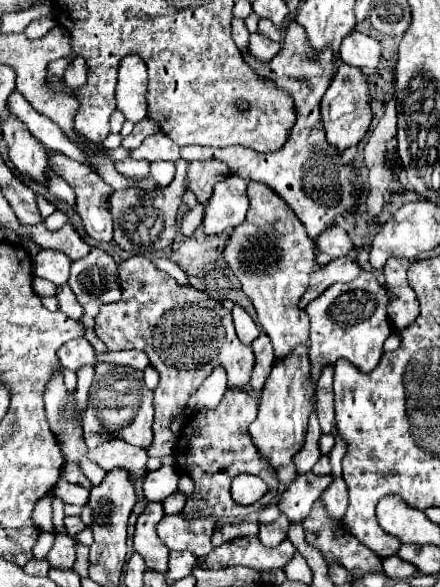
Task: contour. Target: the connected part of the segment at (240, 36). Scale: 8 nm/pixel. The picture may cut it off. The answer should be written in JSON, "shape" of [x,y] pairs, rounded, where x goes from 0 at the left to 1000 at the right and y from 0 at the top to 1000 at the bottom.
{"shape":[[[530,32],[525,43],[530,43],[530,70],[539,73],[543,87],[548,90],[566,87],[566,53],[561,53],[552,32]]]}

